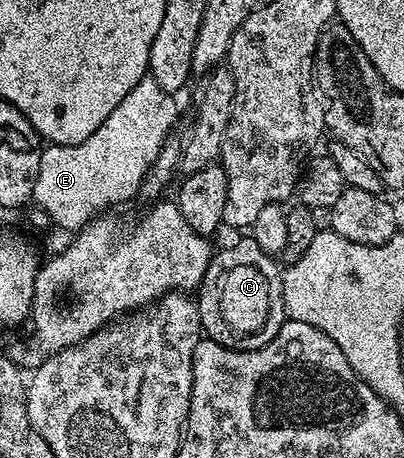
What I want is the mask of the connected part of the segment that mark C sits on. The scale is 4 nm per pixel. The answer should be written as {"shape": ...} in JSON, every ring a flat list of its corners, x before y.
{"shape":[[244,237,228,247,214,252,205,269,205,277,197,288,199,320,203,326,203,335,217,341,222,347,232,347,234,351,256,351,265,346,281,329,287,310,283,300,283,271,272,256,261,249,254,239]]}

